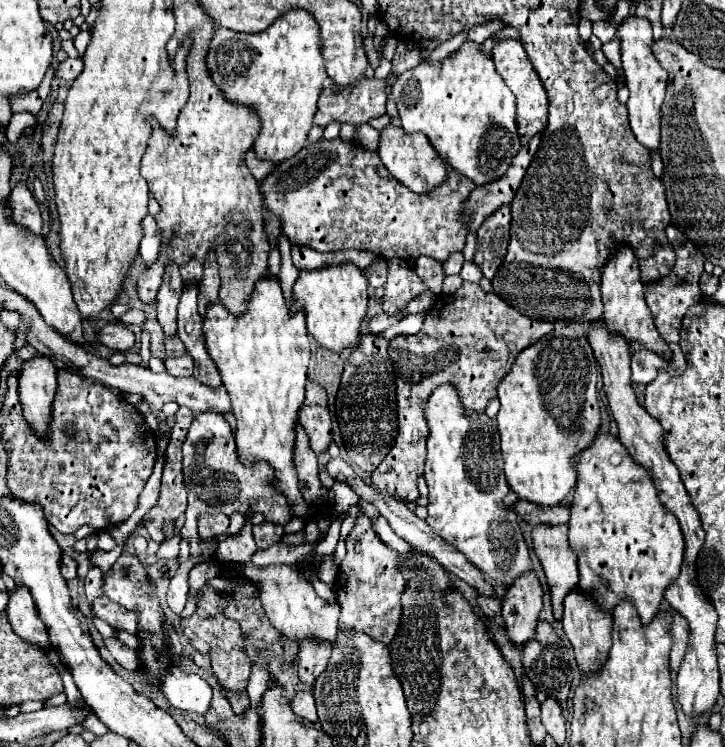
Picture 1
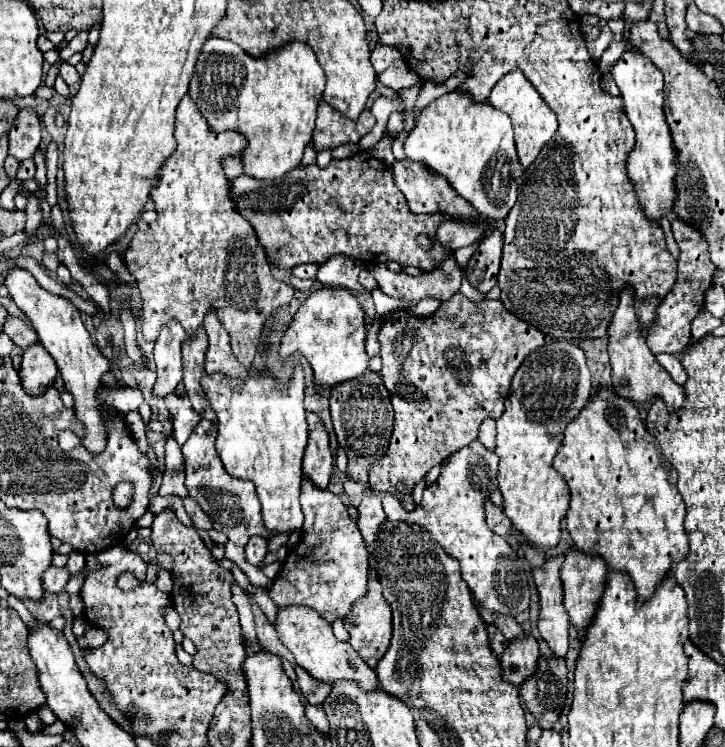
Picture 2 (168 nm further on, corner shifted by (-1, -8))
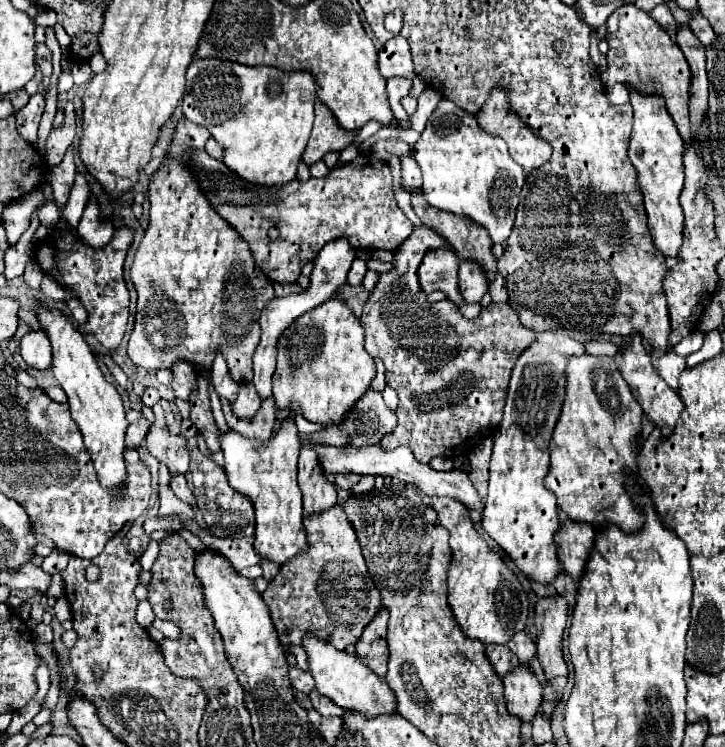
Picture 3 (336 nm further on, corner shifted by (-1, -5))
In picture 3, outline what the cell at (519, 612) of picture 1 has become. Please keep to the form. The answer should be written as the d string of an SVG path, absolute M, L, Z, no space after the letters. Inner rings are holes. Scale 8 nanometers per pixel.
M517 666L503 678L505 702L511 716L521 722L533 722L541 706L541 684L533 670L527 666Z

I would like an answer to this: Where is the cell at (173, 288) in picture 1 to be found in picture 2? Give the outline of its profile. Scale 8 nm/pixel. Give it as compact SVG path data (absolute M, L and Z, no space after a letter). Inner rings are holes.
M165 323L155 341L155 365L157 381L153 387L153 397L165 397L177 391L181 383L181 343L187 333L179 323Z

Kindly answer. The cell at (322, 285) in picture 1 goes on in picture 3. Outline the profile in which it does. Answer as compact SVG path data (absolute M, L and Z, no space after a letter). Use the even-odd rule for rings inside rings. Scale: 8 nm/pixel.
M327 300L299 316L277 342L273 396L277 410L299 408L303 418L319 426L337 426L349 408L369 390L375 362L365 350L365 334L347 304Z

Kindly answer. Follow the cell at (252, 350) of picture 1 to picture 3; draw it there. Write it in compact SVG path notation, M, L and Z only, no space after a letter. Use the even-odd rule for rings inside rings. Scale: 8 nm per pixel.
M293 416L283 422L269 442L257 442L243 438L235 432L221 434L221 450L225 454L225 474L231 488L241 492L253 502L255 508L255 552L261 560L269 560L277 566L287 564L293 556L305 552L305 528L303 528L303 504L301 490L297 486L297 460L301 440Z

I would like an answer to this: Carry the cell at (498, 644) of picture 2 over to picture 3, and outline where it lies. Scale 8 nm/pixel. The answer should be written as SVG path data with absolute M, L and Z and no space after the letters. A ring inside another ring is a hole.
M485 646L485 656L499 678L509 674L519 664L517 656L507 646Z

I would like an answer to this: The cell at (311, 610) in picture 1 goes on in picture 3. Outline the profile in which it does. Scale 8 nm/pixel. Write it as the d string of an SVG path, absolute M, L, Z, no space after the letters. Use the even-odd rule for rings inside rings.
M305 636L303 648L307 652L311 676L317 682L319 694L327 696L343 710L355 710L369 718L381 716L381 714L395 714L397 698L393 696L393 690L387 686L385 680L381 680L365 664L361 664L361 660L355 654L351 656L347 652L341 652L333 648L329 642L317 640L315 636Z

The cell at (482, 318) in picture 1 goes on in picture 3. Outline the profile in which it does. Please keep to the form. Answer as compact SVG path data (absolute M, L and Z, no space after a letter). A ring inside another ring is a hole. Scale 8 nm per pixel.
M415 228L411 236L393 252L393 268L379 276L371 296L367 298L361 314L361 326L365 330L365 348L373 358L381 358L385 364L387 386L399 396L397 426L391 436L381 440L383 450L397 446L409 446L421 464L429 464L433 456L467 456L485 436L489 436L503 418L503 406L507 400L507 388L513 364L517 356L531 344L537 334L519 322L517 312L509 304L491 304L483 308L479 318L467 320L451 300L429 304L427 294L421 292L417 280L417 268L425 252L445 246L445 240L431 228Z

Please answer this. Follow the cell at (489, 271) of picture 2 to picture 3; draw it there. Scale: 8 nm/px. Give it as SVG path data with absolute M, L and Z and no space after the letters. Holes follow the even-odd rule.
M463 260L459 266L459 292L465 302L479 302L487 292L487 280L481 274L481 266Z

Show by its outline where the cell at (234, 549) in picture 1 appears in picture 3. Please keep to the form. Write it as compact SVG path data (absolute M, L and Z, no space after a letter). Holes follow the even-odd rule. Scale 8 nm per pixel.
M189 438L187 440L187 450L191 456L189 462L189 470L185 474L187 484L197 500L197 508L203 514L209 530L213 536L219 538L229 538L229 536L253 536L255 532L255 524L253 524L253 504L249 502L247 496L241 496L239 492L235 492L225 476L225 470L219 468L209 456L205 456L199 446L197 446L197 438Z

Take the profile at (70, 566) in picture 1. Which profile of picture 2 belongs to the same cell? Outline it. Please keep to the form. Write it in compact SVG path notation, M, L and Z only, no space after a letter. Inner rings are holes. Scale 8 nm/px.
M49 567L43 575L43 585L47 593L63 593L67 581L69 581L67 567Z

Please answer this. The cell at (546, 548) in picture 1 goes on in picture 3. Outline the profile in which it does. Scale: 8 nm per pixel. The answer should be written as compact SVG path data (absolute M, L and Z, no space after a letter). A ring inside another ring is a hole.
M565 598L539 600L535 606L535 628L537 628L537 656L547 680L567 676L567 664L563 660L561 640L567 626L567 602Z

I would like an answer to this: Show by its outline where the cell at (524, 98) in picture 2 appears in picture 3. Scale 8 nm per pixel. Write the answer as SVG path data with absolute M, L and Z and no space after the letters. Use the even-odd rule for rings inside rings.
M495 88L495 90L491 92L491 98L487 100L487 104L485 104L485 106L481 108L481 112L477 114L479 126L483 128L483 132L489 132L489 134L493 134L493 136L501 136L501 138L507 142L507 146L509 146L511 158L513 158L517 164L521 164L525 172L531 172L531 170L535 170L535 168L541 168L541 166L551 158L551 146L549 146L549 142L541 140L537 134L533 134L533 132L519 120L517 114L509 112L509 104L507 104L505 100L507 100L507 98L505 98L503 90L501 90L501 88Z

